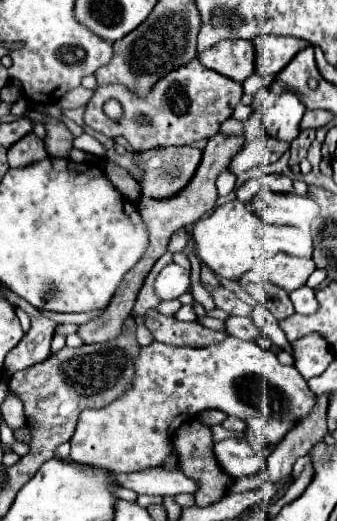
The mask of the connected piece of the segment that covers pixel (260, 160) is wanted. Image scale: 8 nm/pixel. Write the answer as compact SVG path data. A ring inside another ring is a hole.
M272 136L256 138L252 142L246 142L242 146L242 150L232 158L230 170L234 174L240 174L240 172L246 172L254 166L276 162L288 148L290 148L290 142L280 142Z

